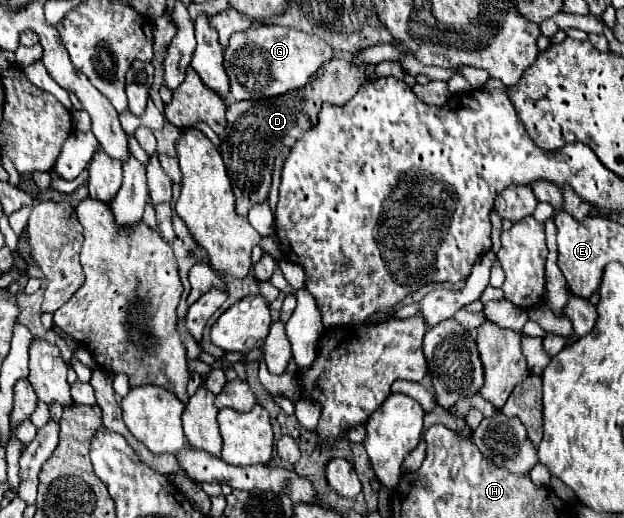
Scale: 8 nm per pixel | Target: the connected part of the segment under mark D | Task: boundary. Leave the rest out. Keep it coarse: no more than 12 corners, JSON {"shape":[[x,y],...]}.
{"shape":[[332,57],[302,87],[234,101],[220,145],[248,215],[268,197],[272,165],[344,105],[366,65]]}

